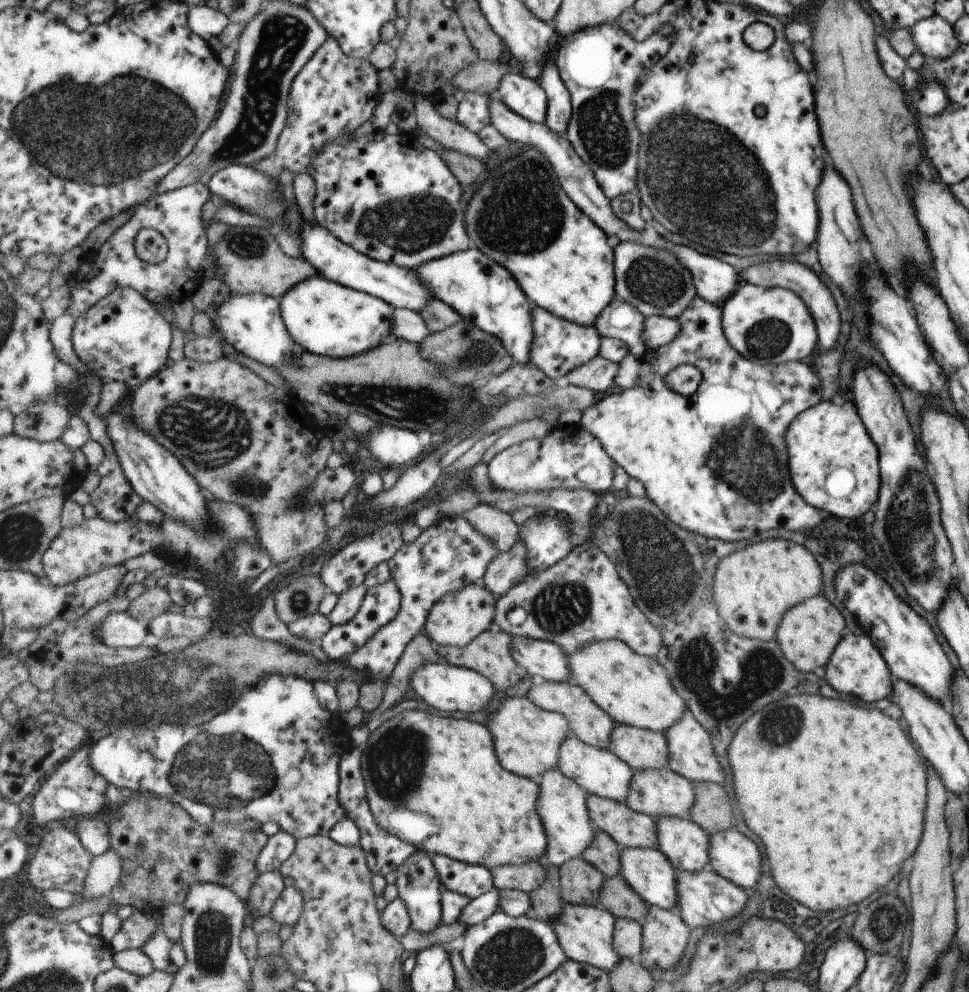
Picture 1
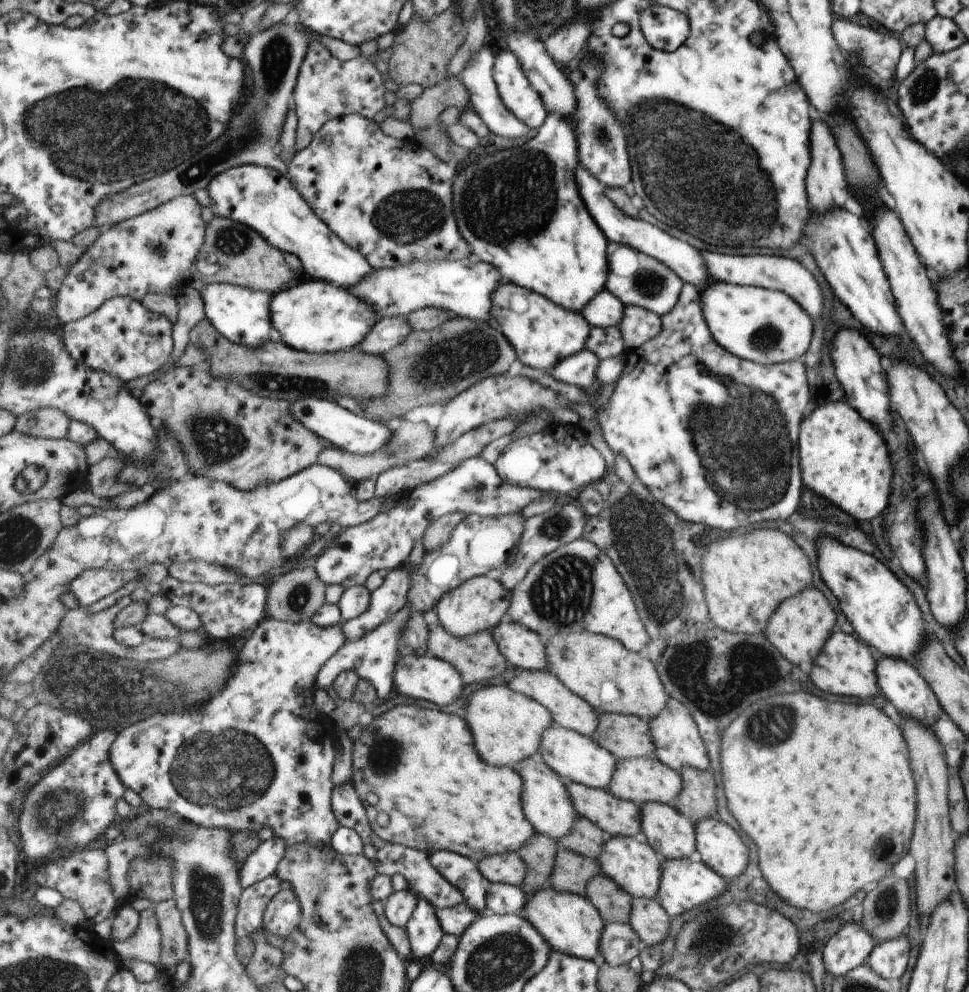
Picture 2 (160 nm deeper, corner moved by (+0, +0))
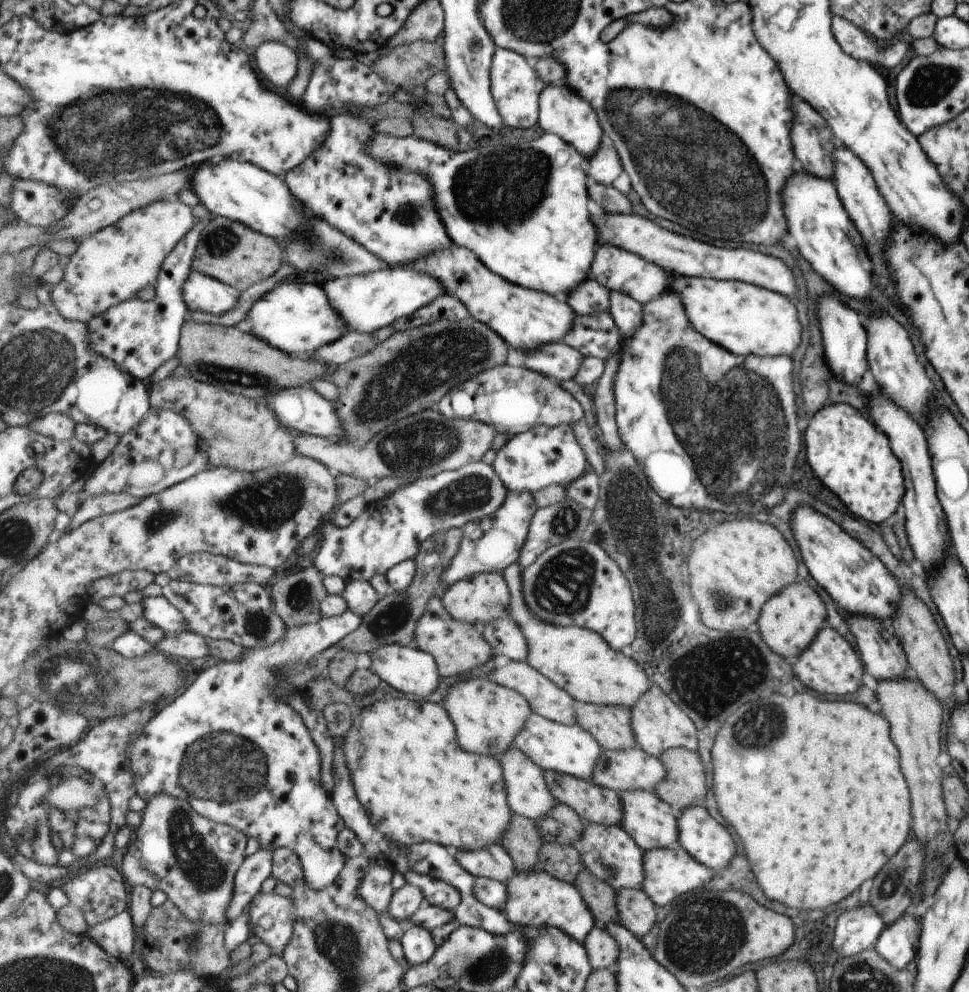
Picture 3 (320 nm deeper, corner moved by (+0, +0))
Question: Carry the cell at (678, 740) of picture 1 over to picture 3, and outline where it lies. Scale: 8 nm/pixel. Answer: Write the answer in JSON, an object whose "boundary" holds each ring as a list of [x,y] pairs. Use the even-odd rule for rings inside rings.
{"boundary":[[[652,685],[641,695],[638,703],[632,709],[632,725],[636,734],[637,744],[646,753],[660,758],[660,752],[671,747],[681,747],[695,751],[697,738],[695,727],[685,712],[658,687]]]}

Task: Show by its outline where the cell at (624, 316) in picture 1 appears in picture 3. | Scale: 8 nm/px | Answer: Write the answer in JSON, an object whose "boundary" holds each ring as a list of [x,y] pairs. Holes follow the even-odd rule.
{"boundary":[[[593,278],[585,279],[565,299],[580,315],[610,310],[610,290]]]}

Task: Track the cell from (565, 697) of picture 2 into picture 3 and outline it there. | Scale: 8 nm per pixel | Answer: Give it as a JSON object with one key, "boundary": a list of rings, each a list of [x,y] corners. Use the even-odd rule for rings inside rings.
{"boundary":[[[510,661],[502,667],[495,667],[487,677],[489,680],[520,692],[531,705],[532,710],[545,718],[563,723],[577,723],[575,702],[577,701],[560,685],[555,684],[549,677],[541,674],[536,668],[525,661]]]}

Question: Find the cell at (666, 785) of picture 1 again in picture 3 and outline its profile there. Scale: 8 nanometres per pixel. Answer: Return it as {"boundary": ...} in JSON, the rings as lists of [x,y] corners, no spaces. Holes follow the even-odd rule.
{"boundary":[[[638,744],[626,749],[602,749],[600,758],[592,774],[592,782],[596,785],[617,791],[646,790],[653,792],[654,788],[664,779],[667,770],[660,759],[646,753]]]}

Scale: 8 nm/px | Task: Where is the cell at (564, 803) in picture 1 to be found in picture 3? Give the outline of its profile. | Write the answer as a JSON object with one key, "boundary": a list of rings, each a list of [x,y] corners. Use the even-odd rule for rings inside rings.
{"boundary":[[[515,746],[509,747],[499,759],[507,782],[508,801],[513,812],[536,822],[541,821],[541,818],[552,811],[559,802],[549,790],[544,775],[545,770]]]}

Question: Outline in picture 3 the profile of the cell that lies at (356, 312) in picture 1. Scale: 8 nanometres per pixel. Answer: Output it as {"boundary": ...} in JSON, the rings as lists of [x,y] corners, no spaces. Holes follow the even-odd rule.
{"boundary":[[[278,283],[270,291],[266,292],[258,301],[255,301],[247,316],[252,322],[252,332],[261,341],[289,353],[297,359],[307,359],[318,348],[324,347],[339,340],[347,333],[347,325],[330,305],[328,294],[321,284],[310,283]]]}

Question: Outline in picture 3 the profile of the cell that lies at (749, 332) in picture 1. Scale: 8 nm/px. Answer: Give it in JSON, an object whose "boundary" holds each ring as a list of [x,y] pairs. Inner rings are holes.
{"boundary":[[[674,276],[670,290],[684,307],[689,324],[701,336],[728,349],[730,353],[747,356],[787,355],[799,344],[801,328],[797,312],[785,296],[763,287],[744,283],[701,277]]]}

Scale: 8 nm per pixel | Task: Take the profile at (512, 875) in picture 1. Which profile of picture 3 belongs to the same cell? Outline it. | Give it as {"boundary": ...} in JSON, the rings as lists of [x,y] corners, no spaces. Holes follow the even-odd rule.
{"boundary":[[[499,843],[479,850],[458,850],[455,855],[461,866],[476,877],[489,877],[507,883],[517,874],[514,860]]]}

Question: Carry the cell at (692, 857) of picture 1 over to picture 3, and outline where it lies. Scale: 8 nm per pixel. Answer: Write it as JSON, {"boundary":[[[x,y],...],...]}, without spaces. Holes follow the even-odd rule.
{"boundary":[[[626,790],[619,793],[624,805],[621,826],[632,835],[644,851],[650,848],[672,847],[677,844],[679,829],[676,817],[678,814],[672,806],[662,801],[655,792],[651,791]]]}

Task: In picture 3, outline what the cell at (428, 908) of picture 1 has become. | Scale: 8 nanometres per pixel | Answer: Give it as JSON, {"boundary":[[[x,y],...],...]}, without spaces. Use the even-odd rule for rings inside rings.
{"boundary":[[[413,926],[406,931],[400,942],[404,951],[403,961],[407,968],[427,964],[439,947],[432,932],[419,926]]]}

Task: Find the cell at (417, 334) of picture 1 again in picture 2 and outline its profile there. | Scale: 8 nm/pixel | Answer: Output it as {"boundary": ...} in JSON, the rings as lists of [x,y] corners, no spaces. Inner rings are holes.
{"boundary":[[[405,317],[384,318],[373,325],[369,334],[355,348],[375,356],[384,355],[399,346],[412,332]]]}

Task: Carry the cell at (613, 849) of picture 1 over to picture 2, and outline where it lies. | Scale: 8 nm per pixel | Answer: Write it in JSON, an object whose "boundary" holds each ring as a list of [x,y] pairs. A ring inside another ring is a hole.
{"boundary":[[[578,815],[572,833],[558,840],[559,847],[598,860],[609,835],[588,818]]]}

